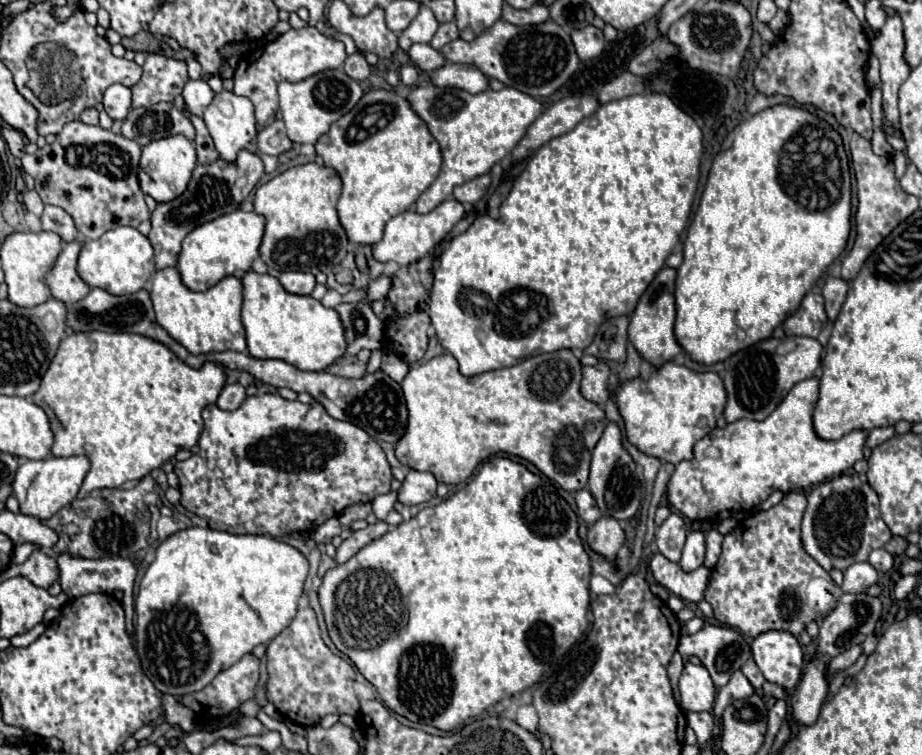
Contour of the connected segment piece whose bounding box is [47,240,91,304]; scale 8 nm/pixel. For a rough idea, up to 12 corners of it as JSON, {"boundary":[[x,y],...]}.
{"boundary":[[65,244],[47,286],[65,304],[91,290],[77,274],[83,244]]}

